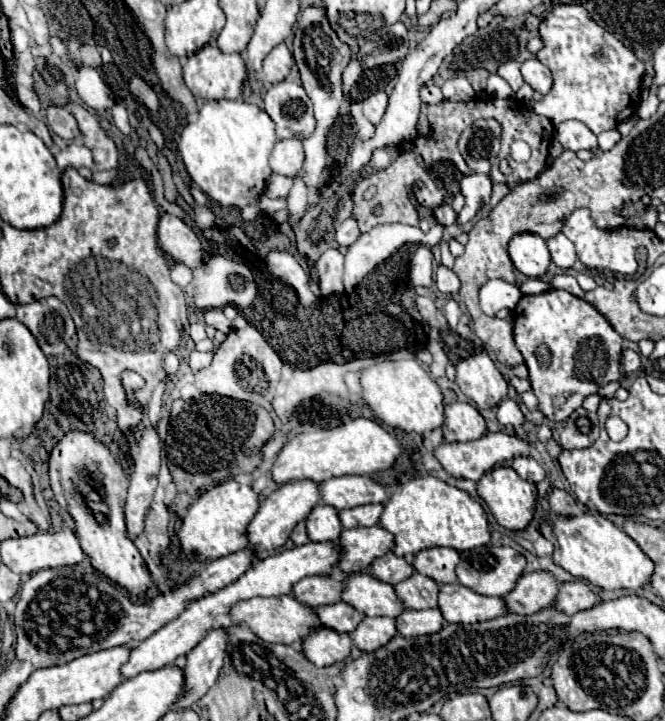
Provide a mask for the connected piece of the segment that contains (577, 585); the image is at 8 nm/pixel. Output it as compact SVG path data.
M571 581L571 583L561 583L559 585L559 593L557 593L557 601L555 601L555 609L563 611L567 615L573 615L577 611L595 607L599 603L599 599L591 593L591 589L581 583L581 581Z

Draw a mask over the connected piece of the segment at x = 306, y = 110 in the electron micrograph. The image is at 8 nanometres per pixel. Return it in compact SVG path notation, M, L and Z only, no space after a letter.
M281 81L265 93L265 111L277 125L279 139L305 139L315 131L313 103L297 83Z

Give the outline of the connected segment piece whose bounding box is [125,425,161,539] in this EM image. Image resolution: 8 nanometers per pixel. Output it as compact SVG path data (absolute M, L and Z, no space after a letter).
M147 425L139 437L137 451L133 455L135 467L131 473L131 485L127 493L125 505L125 519L127 519L127 533L135 539L143 531L145 513L153 499L161 463L161 441L155 427Z

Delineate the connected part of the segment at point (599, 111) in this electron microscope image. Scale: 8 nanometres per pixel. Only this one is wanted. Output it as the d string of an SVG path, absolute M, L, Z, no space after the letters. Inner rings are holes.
M553 5L551 13L541 21L539 35L543 47L537 51L537 59L547 65L553 73L553 87L541 101L531 101L533 111L559 125L567 119L577 119L585 123L595 135L615 129L621 121L631 119L641 103L641 79L645 73L645 63L635 57L619 39L615 39L607 29L597 25L583 5Z

